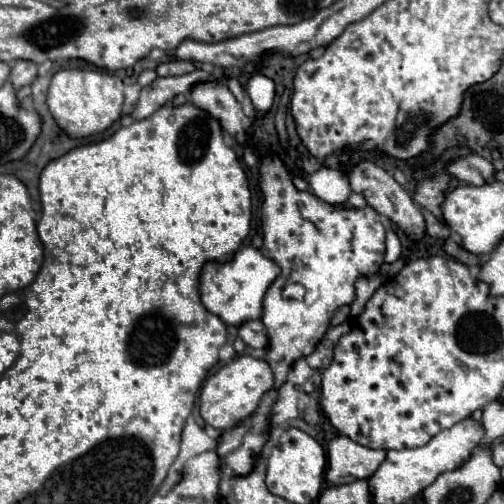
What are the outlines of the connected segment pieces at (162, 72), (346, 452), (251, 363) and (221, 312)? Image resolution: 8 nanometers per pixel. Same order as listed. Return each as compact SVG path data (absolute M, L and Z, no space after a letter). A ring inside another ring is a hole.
M170 60L170 62L164 62L156 68L156 74L158 76L182 76L182 74L188 74L192 72L196 66L188 60Z
M338 436L328 444L326 482L330 486L340 486L356 480L366 480L376 472L384 458L384 450L364 448L346 436Z
M252 356L234 358L204 382L200 390L200 416L204 418L206 424L214 426L216 430L232 428L234 424L248 418L256 410L262 394L268 392L272 384L274 376L266 360Z
M242 246L228 262L206 262L200 272L202 304L222 318L222 322L240 326L248 320L258 320L262 314L262 298L270 284L280 276L280 266L252 246Z

